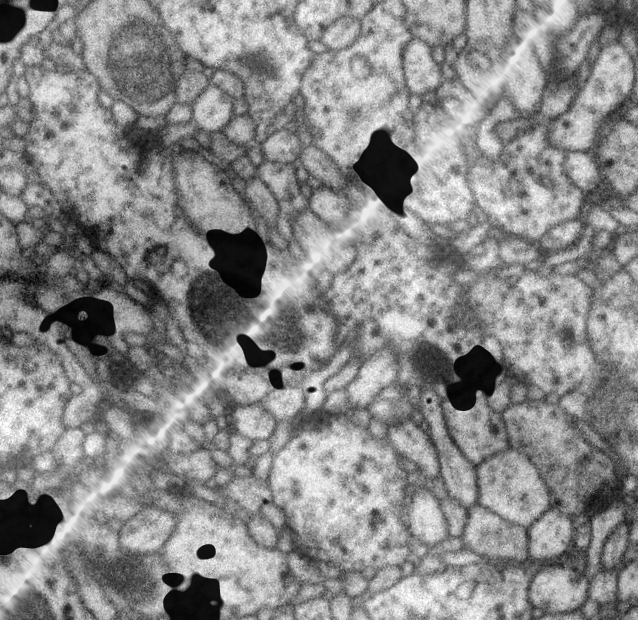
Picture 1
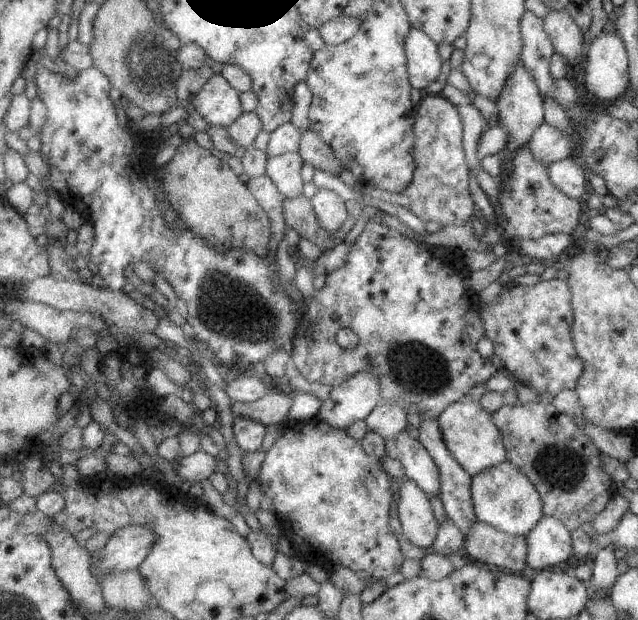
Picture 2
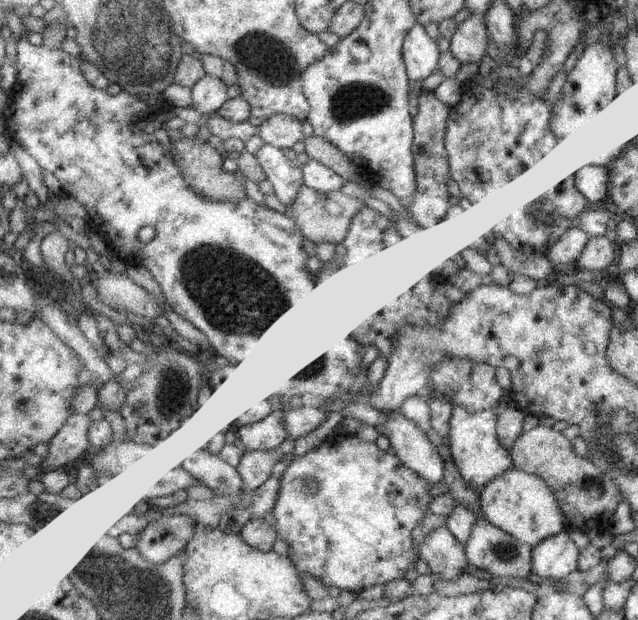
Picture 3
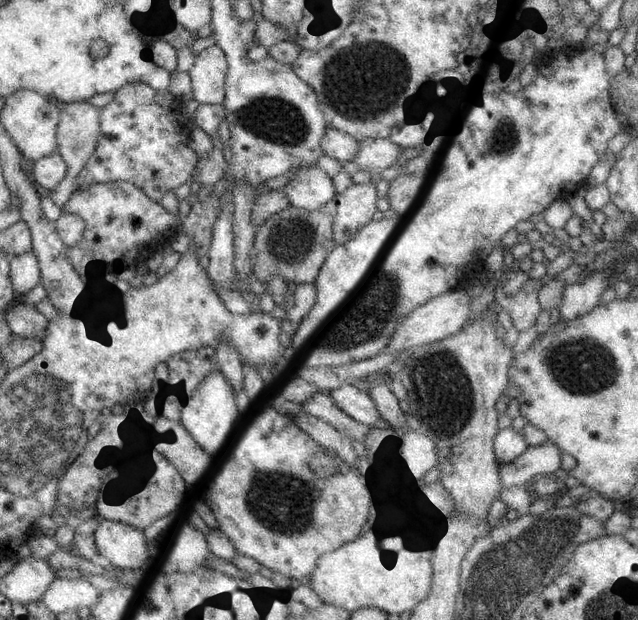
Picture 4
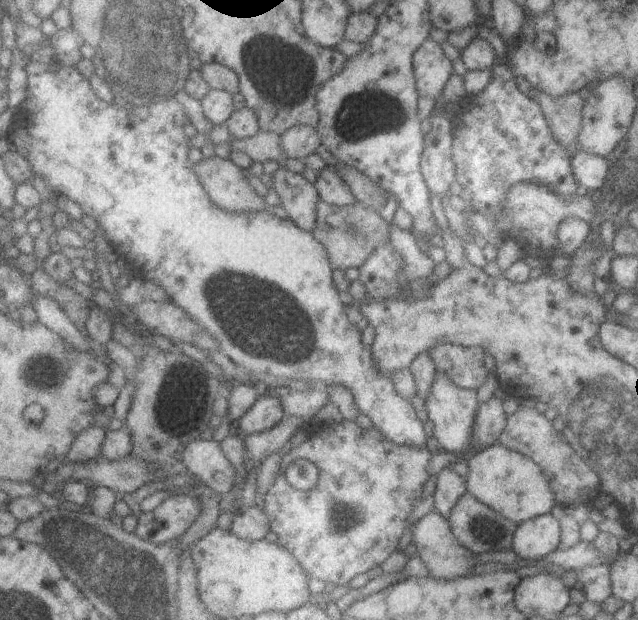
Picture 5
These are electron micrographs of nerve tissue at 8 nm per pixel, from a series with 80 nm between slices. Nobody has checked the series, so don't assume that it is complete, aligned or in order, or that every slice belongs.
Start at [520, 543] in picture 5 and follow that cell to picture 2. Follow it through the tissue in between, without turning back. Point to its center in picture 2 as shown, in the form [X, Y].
[550, 543]

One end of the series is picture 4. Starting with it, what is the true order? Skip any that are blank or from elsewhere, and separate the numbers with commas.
4, 5, 3, 1, 2

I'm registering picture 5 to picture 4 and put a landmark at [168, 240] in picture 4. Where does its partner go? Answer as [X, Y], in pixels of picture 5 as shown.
[477, 235]

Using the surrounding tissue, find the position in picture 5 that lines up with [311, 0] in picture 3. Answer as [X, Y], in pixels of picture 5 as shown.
[317, 8]

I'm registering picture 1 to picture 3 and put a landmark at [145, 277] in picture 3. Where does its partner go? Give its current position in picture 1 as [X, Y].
[153, 299]

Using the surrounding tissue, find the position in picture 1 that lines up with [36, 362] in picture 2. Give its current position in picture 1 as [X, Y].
[31, 367]

